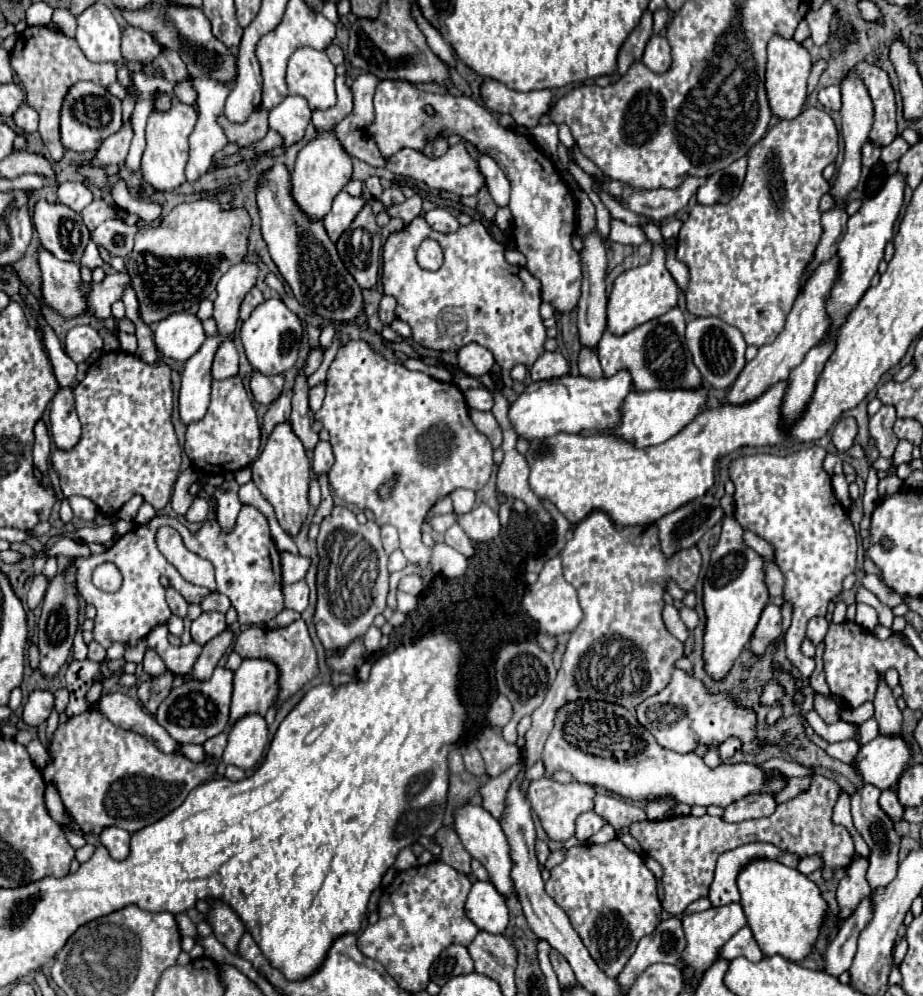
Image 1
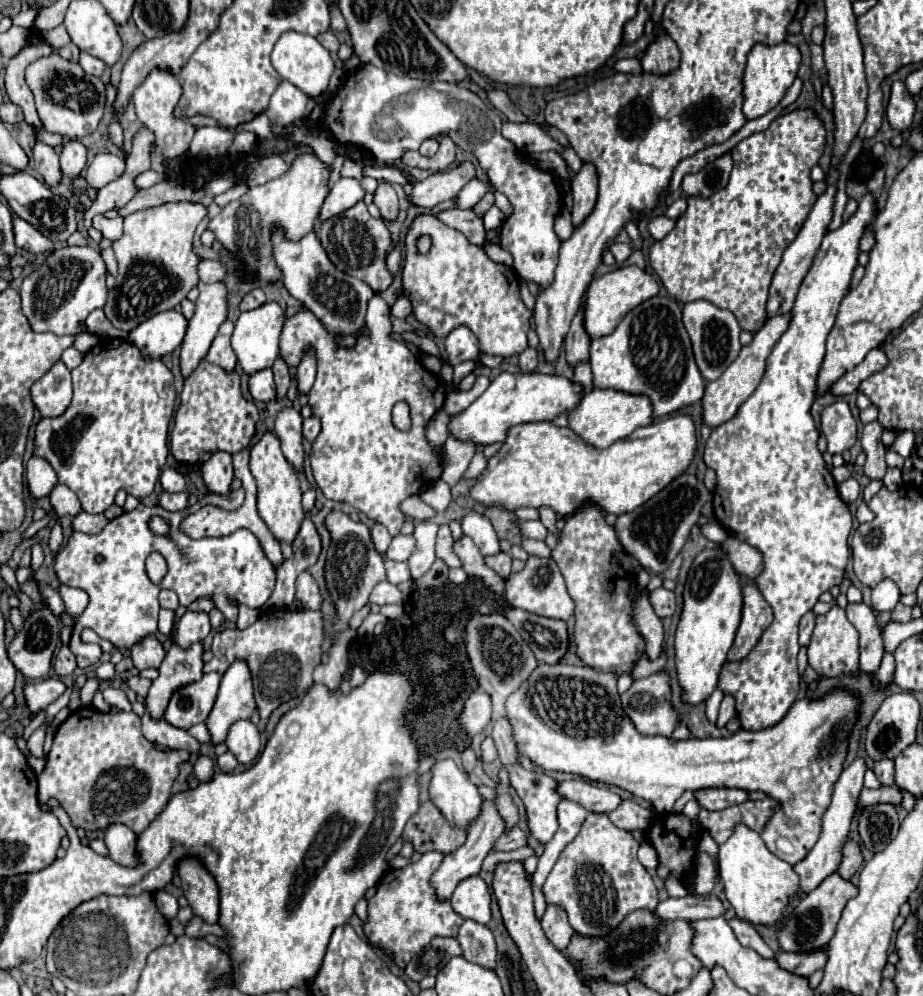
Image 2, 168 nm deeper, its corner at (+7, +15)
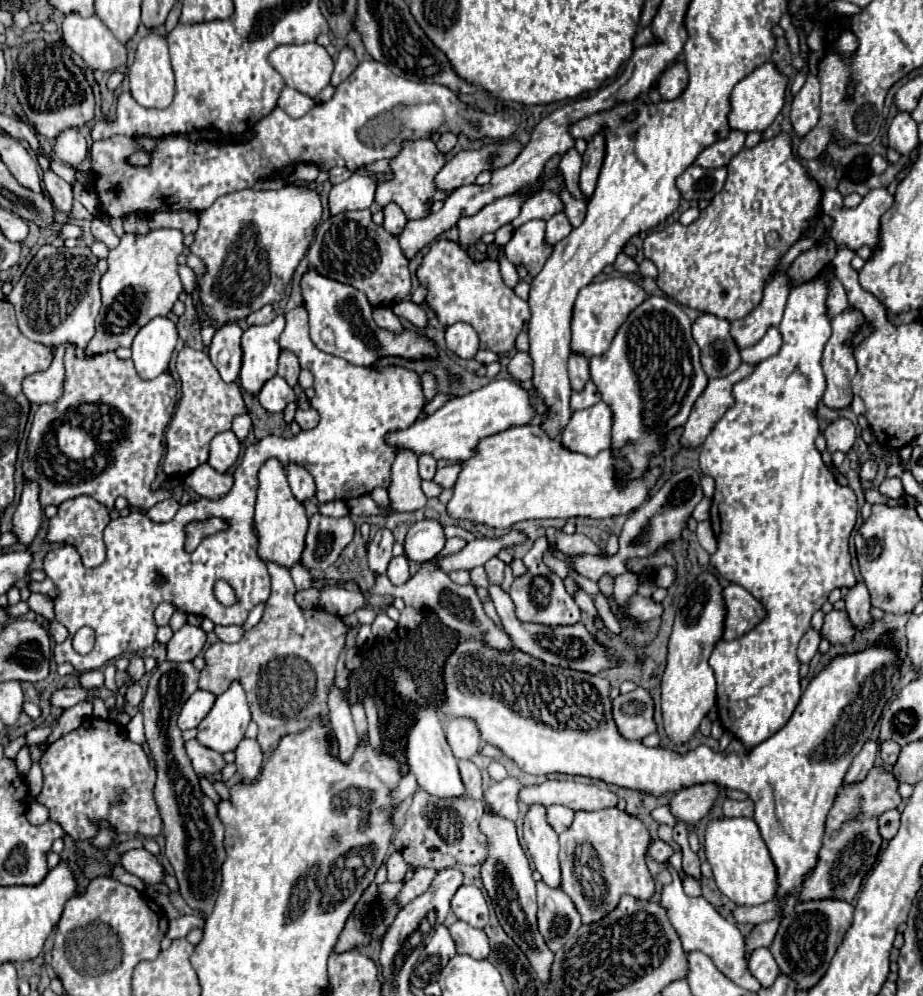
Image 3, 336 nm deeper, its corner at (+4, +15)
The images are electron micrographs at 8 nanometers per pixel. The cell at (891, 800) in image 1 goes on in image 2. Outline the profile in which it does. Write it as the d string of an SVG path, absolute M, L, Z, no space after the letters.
M877 760L873 764L873 772L881 780L883 786L891 786L893 784L893 760Z

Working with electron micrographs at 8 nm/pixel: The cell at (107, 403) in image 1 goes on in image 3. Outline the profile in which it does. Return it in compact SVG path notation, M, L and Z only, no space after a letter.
M74 346L68 348L64 366L64 396L54 404L42 404L34 414L28 436L28 452L22 462L24 476L40 482L40 504L46 508L48 504L58 506L76 496L92 496L108 510L114 510L114 500L124 496L132 508L152 508L156 504L156 496L150 486L166 452L162 438L178 400L174 378L164 372L154 380L142 380L130 358L122 360L114 352L74 358Z

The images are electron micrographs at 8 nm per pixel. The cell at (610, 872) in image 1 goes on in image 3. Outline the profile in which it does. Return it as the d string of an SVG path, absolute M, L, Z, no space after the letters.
M604 808L596 812L576 812L574 822L560 834L560 868L564 890L582 916L582 924L592 924L610 914L624 894L650 900L654 880L646 868L646 850L652 838L648 828L628 812Z

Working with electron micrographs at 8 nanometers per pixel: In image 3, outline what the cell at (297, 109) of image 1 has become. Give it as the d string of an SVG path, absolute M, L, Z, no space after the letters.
M284 86L284 90L280 92L280 98L278 98L278 108L282 108L290 118L300 118L304 116L310 108L314 108L314 100L294 88L288 88Z

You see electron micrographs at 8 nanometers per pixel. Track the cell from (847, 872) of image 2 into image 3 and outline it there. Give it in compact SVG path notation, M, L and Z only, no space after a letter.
M874 766L868 772L866 780L856 784L844 784L836 796L836 802L826 820L826 834L824 846L818 854L818 864L804 882L804 892L800 900L822 900L822 898L840 898L852 902L860 890L862 880L872 870L882 838L876 828L876 820L880 812L890 808L898 808L902 802L900 794L896 792L894 776L882 768Z

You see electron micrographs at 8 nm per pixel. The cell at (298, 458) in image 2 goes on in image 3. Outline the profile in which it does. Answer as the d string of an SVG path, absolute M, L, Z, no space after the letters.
M292 462L292 464L286 466L286 474L288 474L288 482L290 482L292 492L300 502L314 496L316 486L314 486L314 480L312 480L310 472L304 466L298 466L298 464Z

